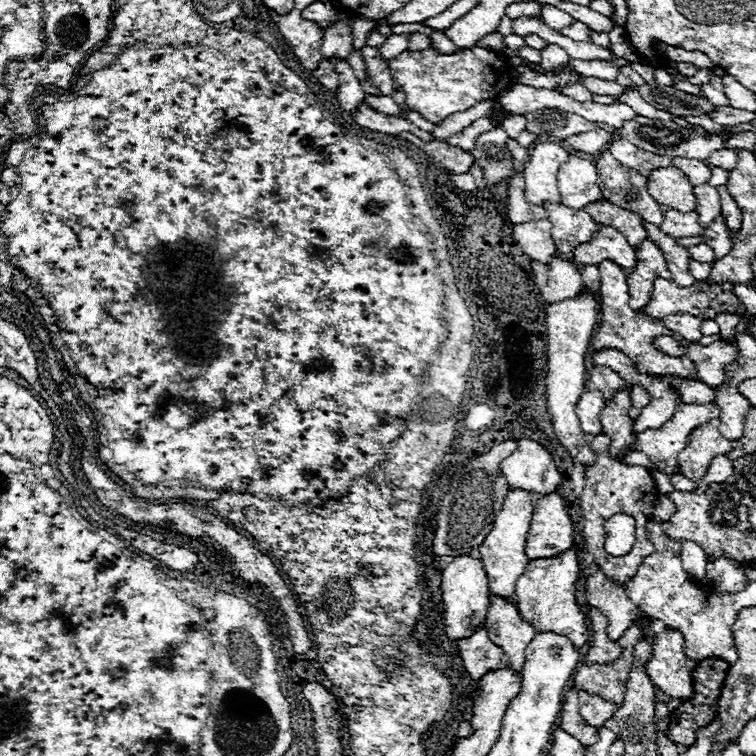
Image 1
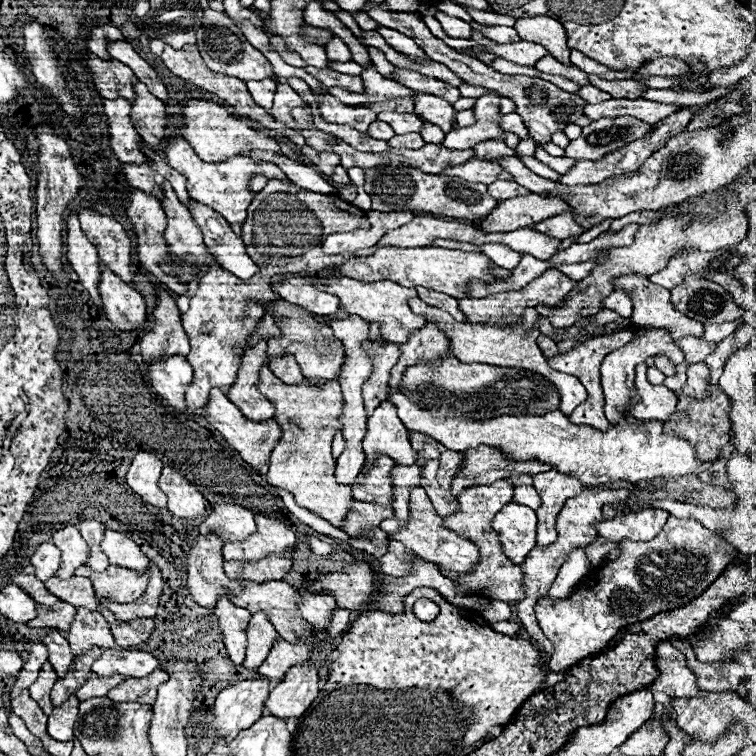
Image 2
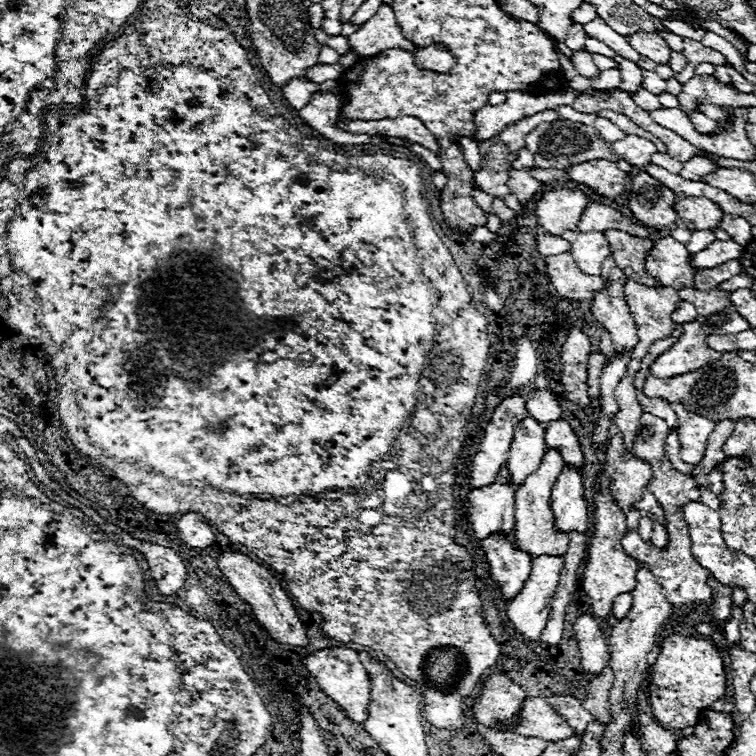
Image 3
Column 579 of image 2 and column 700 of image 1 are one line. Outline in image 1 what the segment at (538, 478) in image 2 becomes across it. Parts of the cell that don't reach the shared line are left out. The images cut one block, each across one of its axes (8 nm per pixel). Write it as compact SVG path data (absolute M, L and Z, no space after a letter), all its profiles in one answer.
M716 456L710 462L708 472L704 474L704 478L698 482L696 490L692 490L692 492L702 494L710 488L710 484L734 484L734 468L726 456Z

